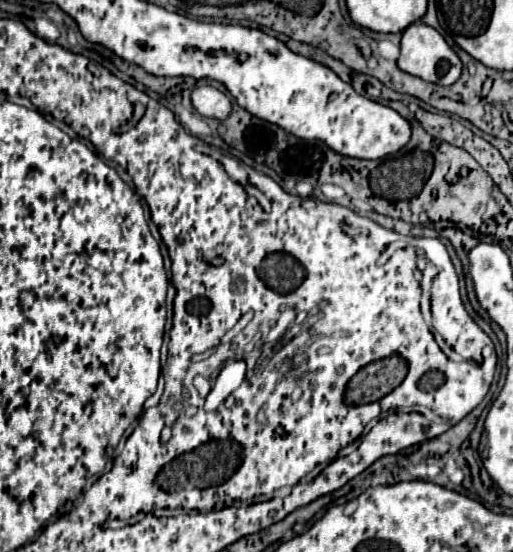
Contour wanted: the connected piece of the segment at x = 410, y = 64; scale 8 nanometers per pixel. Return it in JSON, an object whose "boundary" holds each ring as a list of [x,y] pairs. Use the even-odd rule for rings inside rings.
{"boundary":[[[415,22],[403,32],[401,56],[397,60],[397,66],[403,72],[409,72],[425,82],[433,82],[433,84],[441,84],[441,86],[451,86],[453,82],[457,82],[461,76],[461,68],[463,68],[459,56],[445,42],[445,38],[435,28],[423,24],[423,22]]]}

